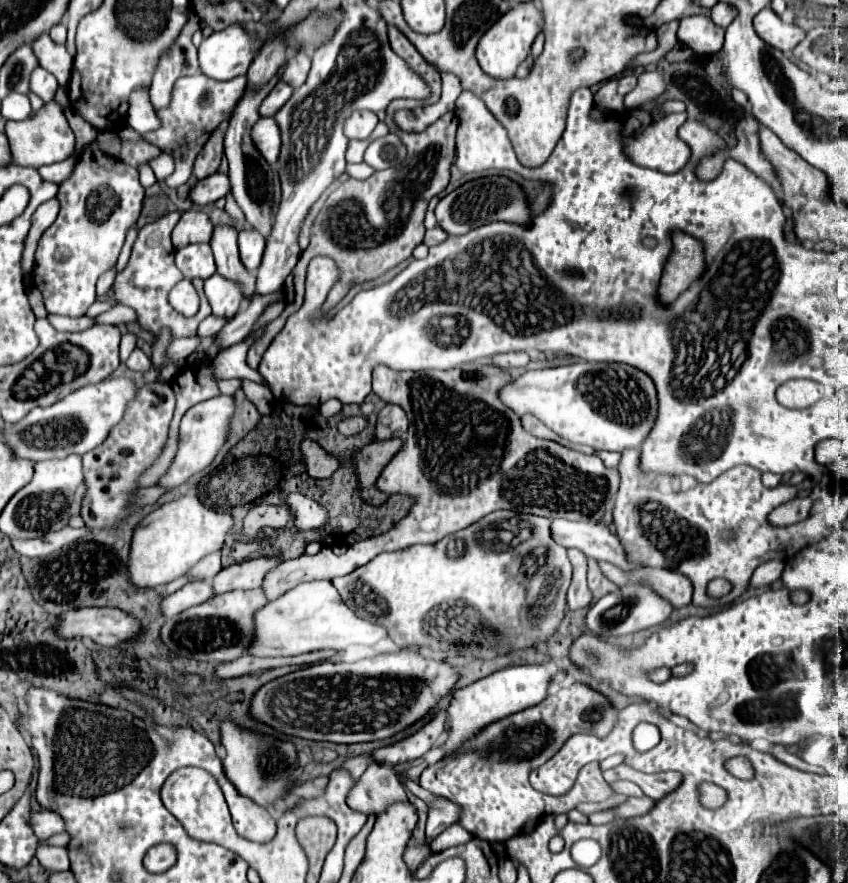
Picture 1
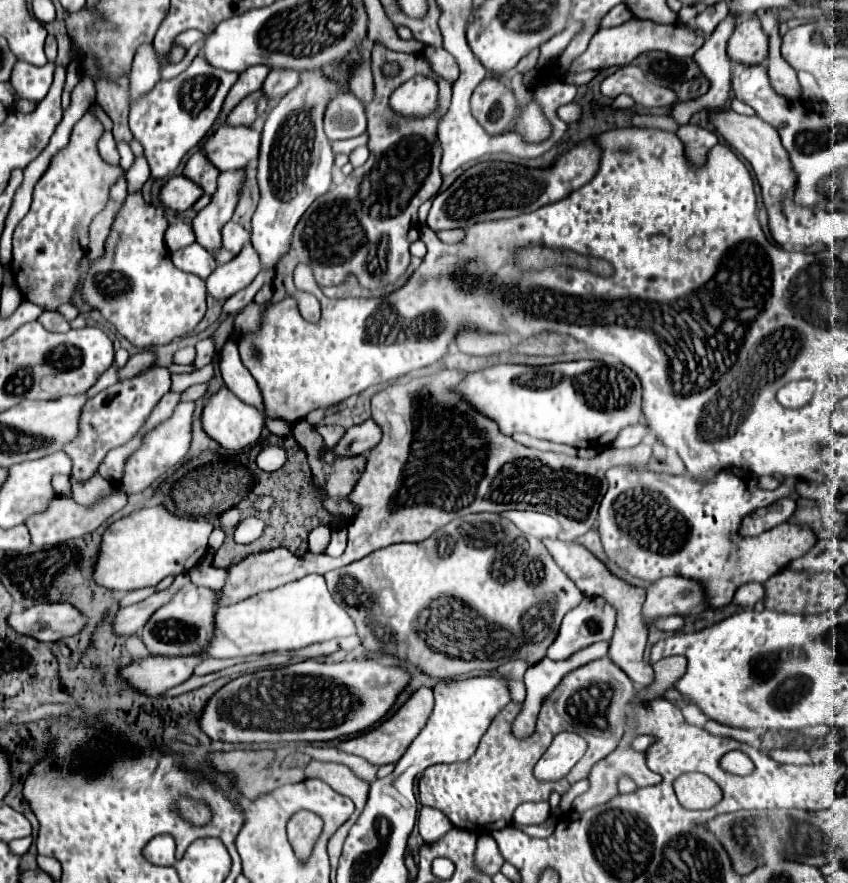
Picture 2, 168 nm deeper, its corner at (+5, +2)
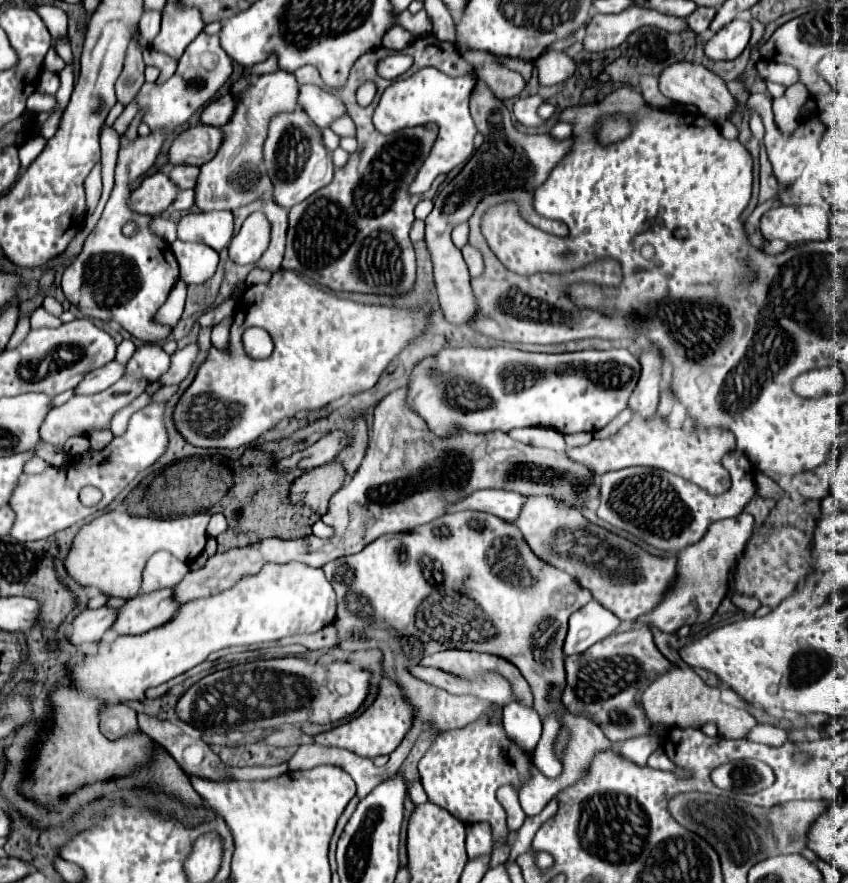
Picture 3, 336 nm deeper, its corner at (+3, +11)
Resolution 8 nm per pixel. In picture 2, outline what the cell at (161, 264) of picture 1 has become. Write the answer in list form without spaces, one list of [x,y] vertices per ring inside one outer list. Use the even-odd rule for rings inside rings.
[[[133,192],[133,194],[127,194],[121,210],[117,212],[113,220],[113,226],[119,226],[119,228],[111,230],[105,242],[103,256],[95,264],[89,266],[81,282],[79,294],[83,298],[83,304],[99,310],[101,316],[107,322],[111,322],[117,328],[117,332],[125,336],[137,348],[165,346],[173,342],[175,338],[181,338],[193,332],[193,328],[199,324],[199,320],[205,314],[205,296],[207,296],[205,282],[173,266],[169,250],[163,240],[163,234],[169,226],[165,218],[165,210],[159,206],[147,204],[141,192]]]

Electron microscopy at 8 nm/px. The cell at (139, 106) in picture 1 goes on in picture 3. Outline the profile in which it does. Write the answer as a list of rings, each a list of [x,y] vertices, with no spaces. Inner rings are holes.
[[[143,13],[141,21],[139,21],[139,31],[141,31],[141,37],[143,37],[143,47],[151,47],[153,39],[157,37],[159,33],[159,23],[161,23],[161,13]]]

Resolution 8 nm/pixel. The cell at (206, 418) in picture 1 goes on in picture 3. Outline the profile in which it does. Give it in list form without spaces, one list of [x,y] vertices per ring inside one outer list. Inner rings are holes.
[[[151,403],[129,421],[127,431],[121,437],[115,437],[105,449],[91,451],[91,459],[85,463],[71,463],[69,469],[47,467],[41,475],[23,475],[19,489],[11,497],[11,507],[17,513],[17,521],[11,529],[11,535],[19,541],[39,541],[47,539],[83,519],[95,511],[105,509],[141,471],[151,467],[169,447],[169,435],[163,421],[165,403]],[[101,457],[101,463],[99,463]],[[85,485],[101,489],[103,499],[95,507],[85,507],[79,501],[79,491]]]

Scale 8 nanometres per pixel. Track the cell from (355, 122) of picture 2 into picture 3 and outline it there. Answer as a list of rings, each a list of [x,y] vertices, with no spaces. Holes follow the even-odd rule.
[[[303,85],[299,89],[299,105],[307,109],[307,115],[315,121],[317,127],[327,129],[335,119],[347,115],[347,107],[339,95],[319,89],[315,85]]]

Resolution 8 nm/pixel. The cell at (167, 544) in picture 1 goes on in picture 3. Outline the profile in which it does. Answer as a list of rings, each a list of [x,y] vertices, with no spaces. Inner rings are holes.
[[[109,511],[83,525],[75,535],[71,553],[65,561],[69,575],[83,587],[99,587],[111,597],[135,597],[141,589],[143,569],[157,551],[169,551],[183,563],[195,561],[207,543],[209,513],[195,513],[177,519],[135,517],[127,511]]]

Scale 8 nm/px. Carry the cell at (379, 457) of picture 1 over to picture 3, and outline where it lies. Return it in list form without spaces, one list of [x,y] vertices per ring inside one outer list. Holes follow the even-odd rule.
[[[327,463],[307,471],[295,481],[291,489],[291,503],[307,505],[325,515],[329,499],[345,483],[345,475],[347,473],[341,463]]]

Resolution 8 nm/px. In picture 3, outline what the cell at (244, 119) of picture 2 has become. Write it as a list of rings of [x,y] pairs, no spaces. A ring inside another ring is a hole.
[[[223,95],[219,97],[217,101],[211,101],[203,113],[201,113],[201,121],[207,123],[207,125],[217,125],[217,127],[223,127],[231,121],[233,113],[235,113],[235,97],[233,95]]]

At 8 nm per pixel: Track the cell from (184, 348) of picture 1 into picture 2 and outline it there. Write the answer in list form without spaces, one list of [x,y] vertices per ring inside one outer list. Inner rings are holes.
[[[139,352],[139,354],[131,356],[129,362],[127,362],[123,368],[117,368],[117,378],[119,378],[119,382],[137,376],[137,374],[143,372],[145,368],[149,368],[149,366],[153,364],[153,360],[155,360],[153,352]]]

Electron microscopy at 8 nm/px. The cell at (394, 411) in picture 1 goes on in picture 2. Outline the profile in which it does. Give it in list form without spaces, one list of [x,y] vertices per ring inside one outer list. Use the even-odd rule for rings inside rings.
[[[367,420],[359,426],[347,428],[345,434],[341,436],[341,440],[323,458],[325,458],[325,462],[333,462],[335,458],[341,458],[341,456],[359,456],[359,454],[365,454],[371,448],[375,448],[375,444],[379,444],[379,440],[381,440],[379,426],[373,420]]]

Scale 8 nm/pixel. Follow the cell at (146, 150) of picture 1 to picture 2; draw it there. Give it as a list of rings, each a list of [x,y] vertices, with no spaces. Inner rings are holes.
[[[129,74],[121,82],[95,82],[97,86],[97,104],[113,120],[115,140],[131,142],[131,130],[127,126],[129,116]]]

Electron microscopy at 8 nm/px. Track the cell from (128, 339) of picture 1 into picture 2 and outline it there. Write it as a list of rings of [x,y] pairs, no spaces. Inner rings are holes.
[[[111,366],[99,380],[97,380],[97,384],[87,392],[87,398],[93,398],[97,392],[101,392],[101,390],[105,390],[105,388],[109,388],[111,384],[115,384],[117,382],[117,366]]]

